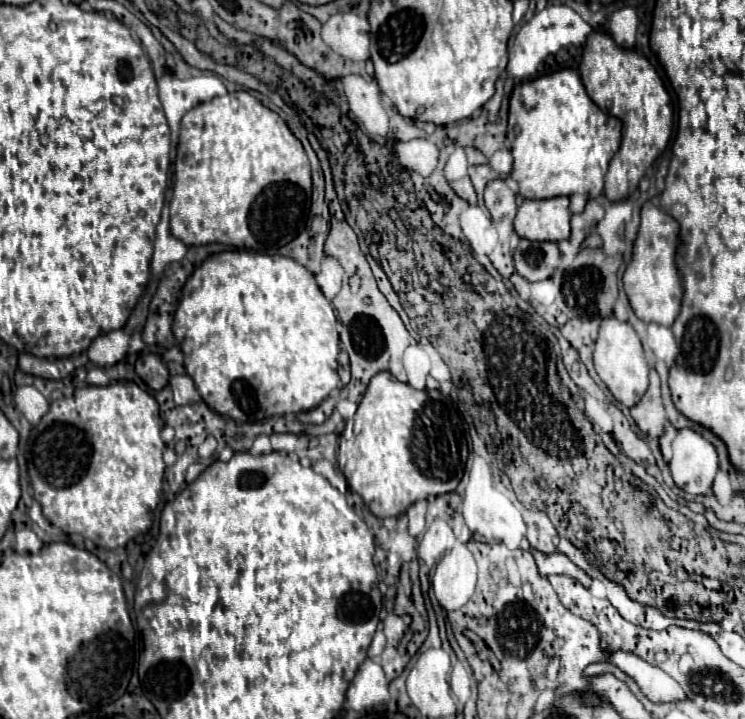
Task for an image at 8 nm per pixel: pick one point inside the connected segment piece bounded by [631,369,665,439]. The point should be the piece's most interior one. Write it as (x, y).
(649, 415)

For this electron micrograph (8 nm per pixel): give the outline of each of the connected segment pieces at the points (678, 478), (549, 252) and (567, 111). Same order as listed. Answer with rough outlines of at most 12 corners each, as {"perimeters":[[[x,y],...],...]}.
{"perimeters":[[[691,429],[671,443],[673,481],[685,493],[711,493],[715,447]],[[521,239],[515,269],[527,281],[543,281],[561,263],[557,243]],[[575,69],[519,83],[507,125],[525,199],[603,193],[621,121]]]}

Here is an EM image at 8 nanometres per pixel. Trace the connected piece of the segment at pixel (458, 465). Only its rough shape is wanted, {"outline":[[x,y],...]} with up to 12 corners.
{"outline":[[383,371],[339,437],[381,519],[455,491],[455,405]]}

